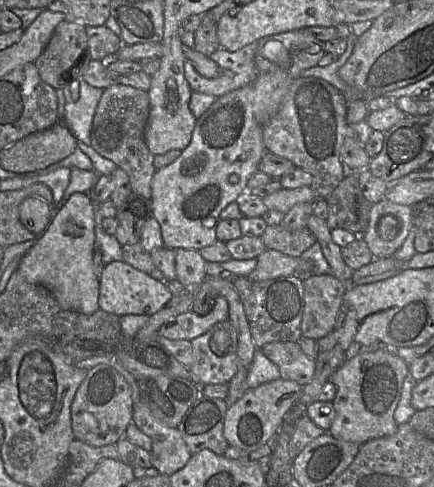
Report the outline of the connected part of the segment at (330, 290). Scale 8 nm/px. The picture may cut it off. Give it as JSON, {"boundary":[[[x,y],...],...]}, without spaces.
{"boundary":[[[330,272],[302,277],[305,302],[302,337],[318,340],[334,329],[348,284]]]}

